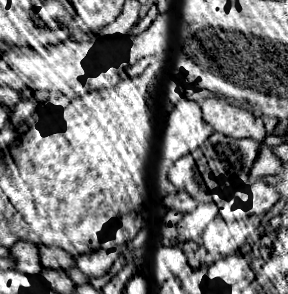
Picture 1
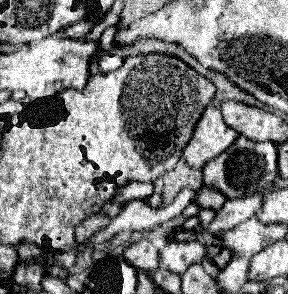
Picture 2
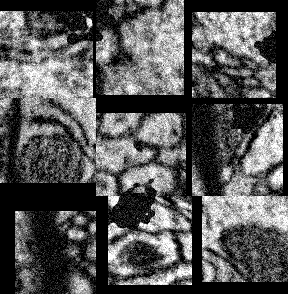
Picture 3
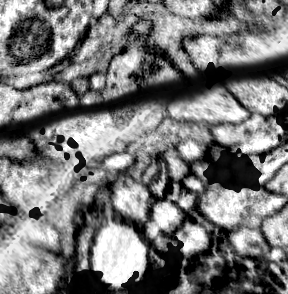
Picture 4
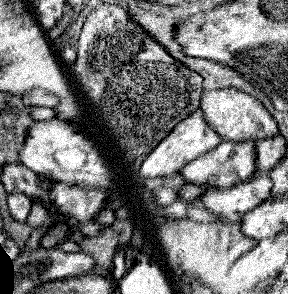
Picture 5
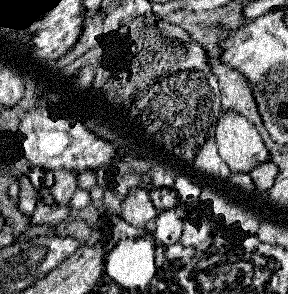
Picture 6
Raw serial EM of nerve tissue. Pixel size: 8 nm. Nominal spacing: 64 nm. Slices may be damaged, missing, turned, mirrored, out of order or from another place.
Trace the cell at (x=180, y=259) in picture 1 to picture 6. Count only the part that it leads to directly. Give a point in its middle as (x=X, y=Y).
(x=167, y=228)

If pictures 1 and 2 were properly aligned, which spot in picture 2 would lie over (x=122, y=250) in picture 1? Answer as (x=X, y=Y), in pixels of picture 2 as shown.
(x=91, y=244)

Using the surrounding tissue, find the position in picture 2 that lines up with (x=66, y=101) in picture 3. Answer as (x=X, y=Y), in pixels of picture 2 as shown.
(x=176, y=20)

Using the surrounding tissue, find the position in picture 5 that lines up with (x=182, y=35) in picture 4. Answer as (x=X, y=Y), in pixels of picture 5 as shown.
(x=141, y=20)

